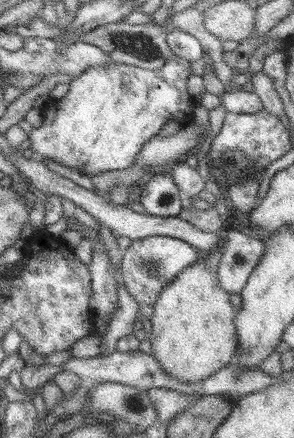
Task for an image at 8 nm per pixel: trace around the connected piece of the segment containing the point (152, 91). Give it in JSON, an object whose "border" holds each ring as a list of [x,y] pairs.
{"border":[[[176,56],[152,71],[111,62],[105,66],[86,68],[78,77],[69,80],[68,91],[64,96],[46,102],[40,112],[42,124],[30,130],[25,146],[32,148],[36,160],[50,158],[60,166],[78,170],[88,177],[108,170],[127,169],[134,164],[142,144],[158,134],[169,118],[180,125],[192,122],[196,103],[185,89],[188,76],[191,76],[189,62]]]}

